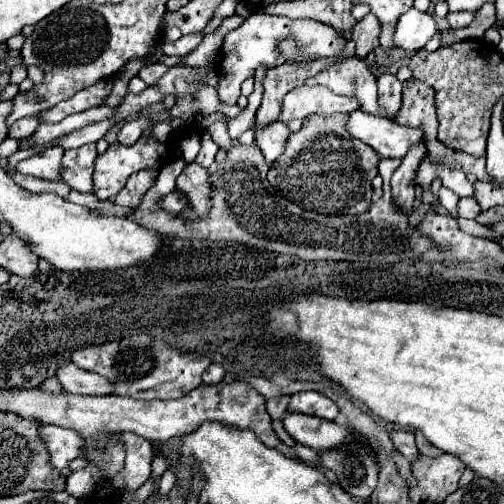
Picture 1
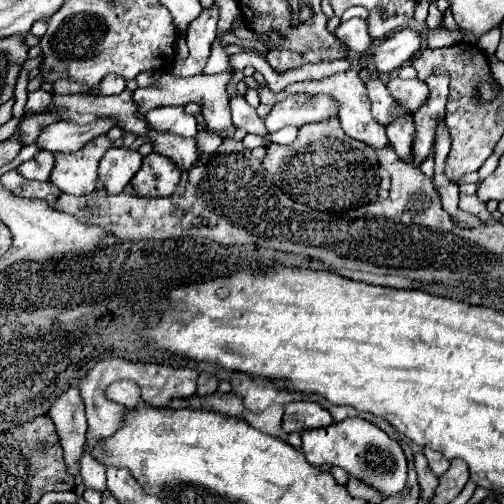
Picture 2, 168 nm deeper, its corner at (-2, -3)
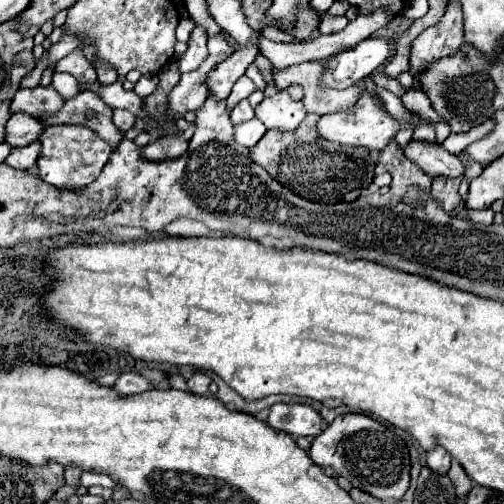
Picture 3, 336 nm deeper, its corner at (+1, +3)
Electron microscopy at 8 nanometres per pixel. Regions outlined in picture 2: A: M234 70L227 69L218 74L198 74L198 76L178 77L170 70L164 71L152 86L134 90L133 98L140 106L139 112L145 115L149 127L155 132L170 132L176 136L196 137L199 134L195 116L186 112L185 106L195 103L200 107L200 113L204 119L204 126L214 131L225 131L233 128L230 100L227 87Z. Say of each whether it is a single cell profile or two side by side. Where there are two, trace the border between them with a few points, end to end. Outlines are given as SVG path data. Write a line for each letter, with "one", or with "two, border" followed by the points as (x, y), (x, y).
A: two, border (184, 106), (182, 104), (159, 105), (150, 109), (145, 115)

